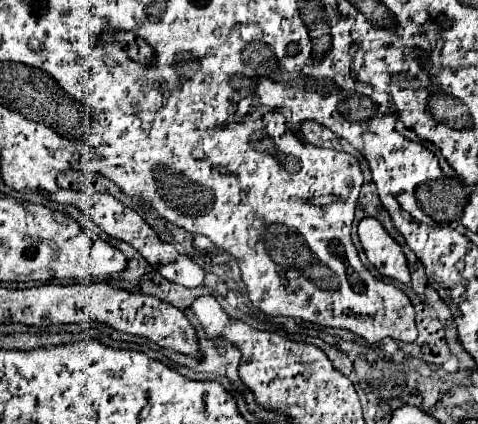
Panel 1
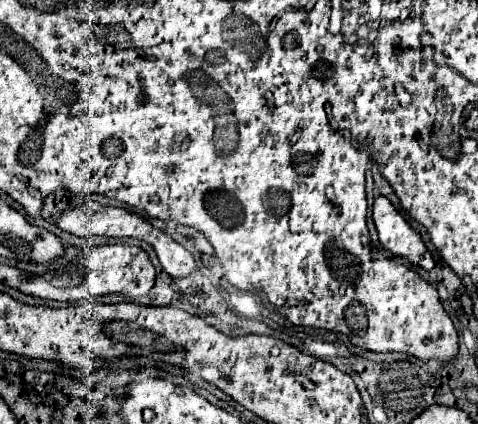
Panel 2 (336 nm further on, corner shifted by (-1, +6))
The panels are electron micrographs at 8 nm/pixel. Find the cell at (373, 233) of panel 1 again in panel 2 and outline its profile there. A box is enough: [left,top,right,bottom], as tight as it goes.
[374,197,436,271]

